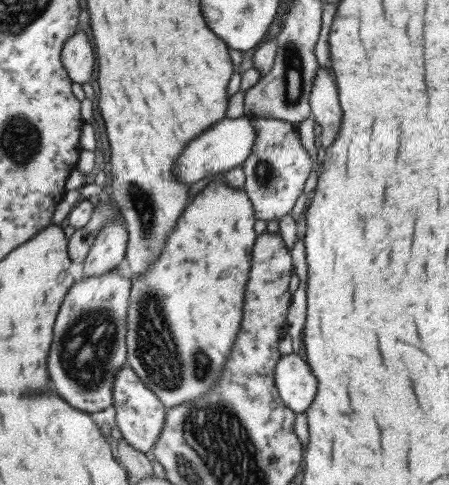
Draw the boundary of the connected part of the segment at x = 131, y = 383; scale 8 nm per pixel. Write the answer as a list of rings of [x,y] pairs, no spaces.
[[[127,364],[123,368],[119,368],[119,372],[115,374],[111,392],[115,422],[123,440],[139,452],[145,453],[152,450],[155,440],[159,438],[159,433],[163,428],[163,418],[165,418],[165,407],[161,404],[161,401],[143,385],[133,369]]]

